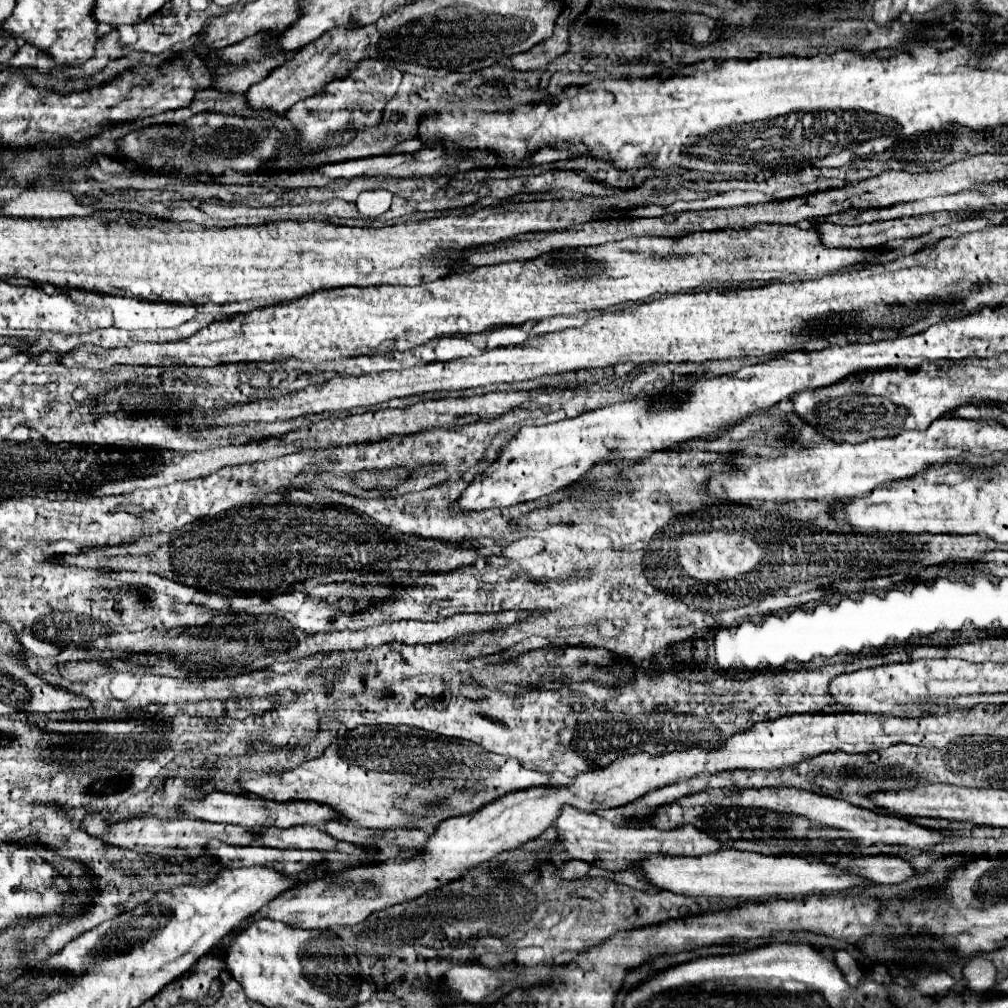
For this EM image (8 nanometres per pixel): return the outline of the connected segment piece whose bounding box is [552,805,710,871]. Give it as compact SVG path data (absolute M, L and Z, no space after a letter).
M564 805L558 819L552 823L558 833L558 843L574 857L608 871L624 871L634 865L646 853L668 853L668 855L700 855L710 851L710 837L702 835L696 827L684 825L668 831L658 831L654 827L616 827L608 819Z

